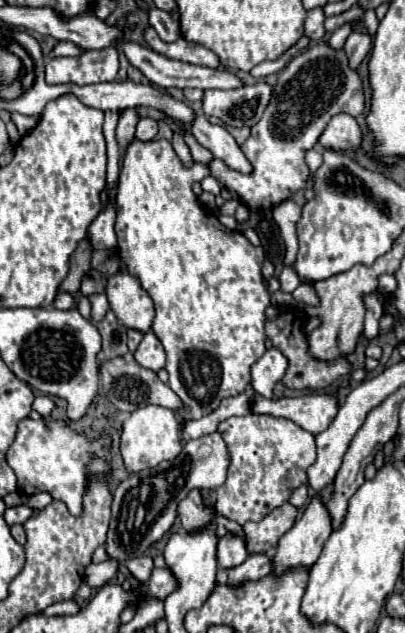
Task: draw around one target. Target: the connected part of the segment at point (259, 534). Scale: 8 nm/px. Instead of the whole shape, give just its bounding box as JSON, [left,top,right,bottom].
[243,503,297,555]

